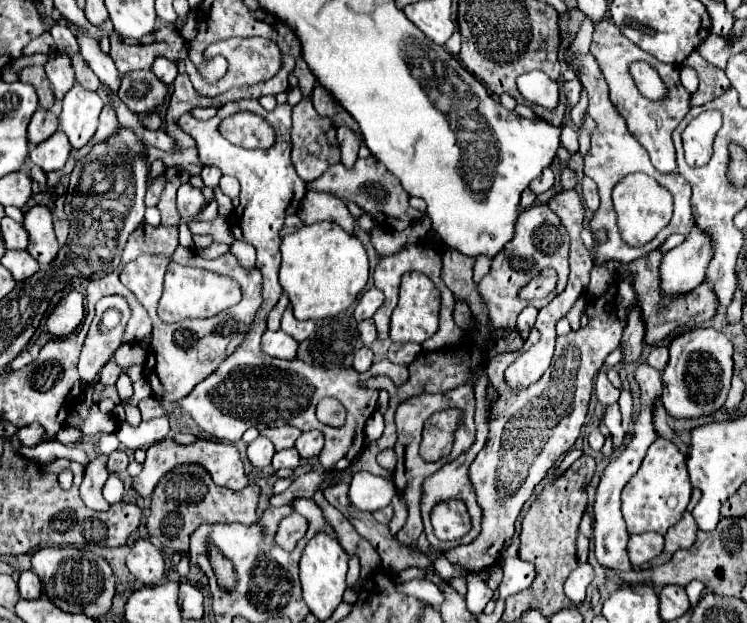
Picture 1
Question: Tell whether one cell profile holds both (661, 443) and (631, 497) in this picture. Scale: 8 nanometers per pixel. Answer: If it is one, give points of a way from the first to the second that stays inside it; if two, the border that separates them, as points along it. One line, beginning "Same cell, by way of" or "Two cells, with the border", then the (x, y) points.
Same cell, by way of (649, 489)

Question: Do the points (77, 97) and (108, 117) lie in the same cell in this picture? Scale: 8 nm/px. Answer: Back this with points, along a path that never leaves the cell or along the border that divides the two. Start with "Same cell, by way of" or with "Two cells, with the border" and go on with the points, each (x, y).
Two cells, with the border (82, 149), (94, 137), (98, 129), (101, 111), (107, 101)

